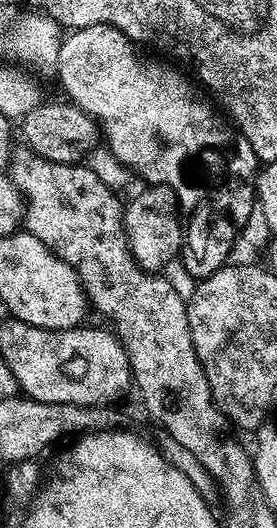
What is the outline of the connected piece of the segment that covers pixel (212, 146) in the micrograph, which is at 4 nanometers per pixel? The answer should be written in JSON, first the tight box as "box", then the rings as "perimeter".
{"box":[55,25,258,281],"perimeter":[[[90,25],[89,27],[77,27],[69,30],[67,34],[60,40],[60,53],[56,56],[55,66],[60,67],[60,83],[64,86],[64,91],[69,100],[84,110],[90,118],[95,119],[99,124],[99,130],[102,132],[103,142],[109,151],[114,153],[114,157],[118,157],[118,161],[122,161],[124,167],[129,167],[134,174],[137,175],[145,184],[159,185],[169,187],[176,195],[176,202],[179,210],[183,212],[186,219],[186,254],[183,256],[184,267],[193,275],[193,280],[199,281],[210,277],[215,271],[225,266],[229,262],[228,254],[232,251],[232,242],[237,242],[238,236],[241,234],[241,228],[250,217],[250,213],[254,206],[254,184],[258,174],[258,160],[254,149],[250,145],[250,141],[246,141],[234,130],[231,122],[222,120],[216,116],[216,111],[192,88],[193,80],[187,74],[183,75],[175,66],[164,63],[151,63],[148,59],[143,59],[139,55],[137,44],[131,39],[125,37],[118,29],[114,29],[110,25]]]}

